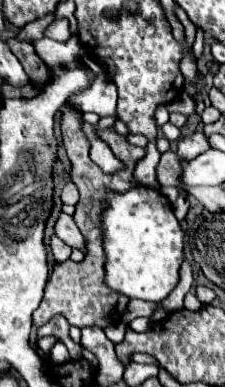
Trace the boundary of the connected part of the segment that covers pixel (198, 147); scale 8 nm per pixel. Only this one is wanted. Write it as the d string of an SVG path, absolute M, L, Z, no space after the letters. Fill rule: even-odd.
M197 129L195 133L189 133L189 135L179 139L177 157L183 159L183 161L191 161L191 159L195 159L197 155L201 155L207 149L209 149L207 137L205 137L205 133L201 129Z

